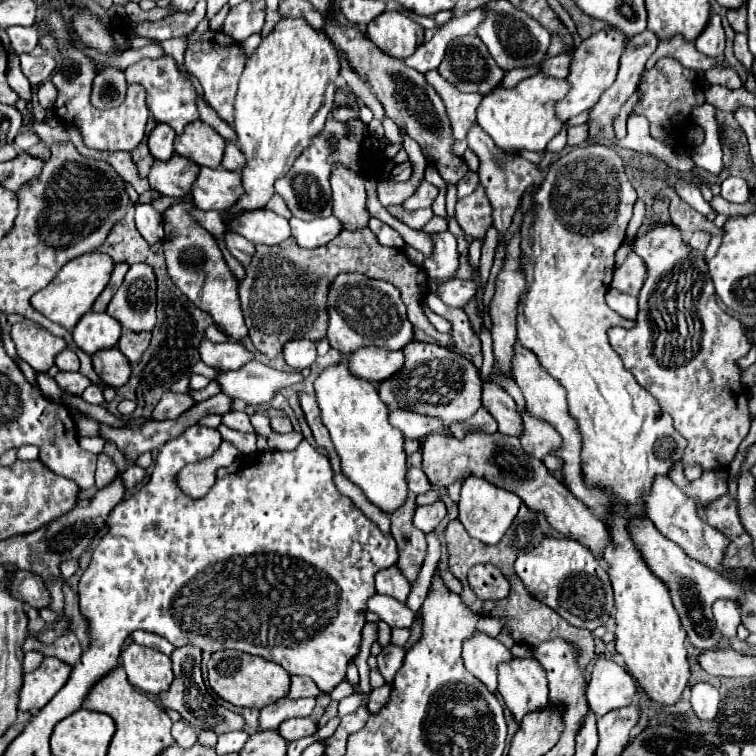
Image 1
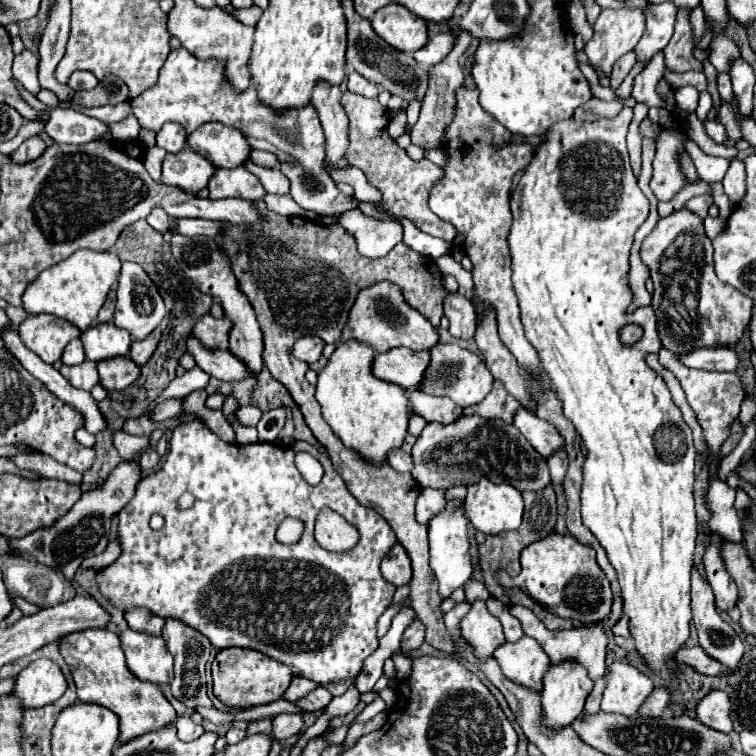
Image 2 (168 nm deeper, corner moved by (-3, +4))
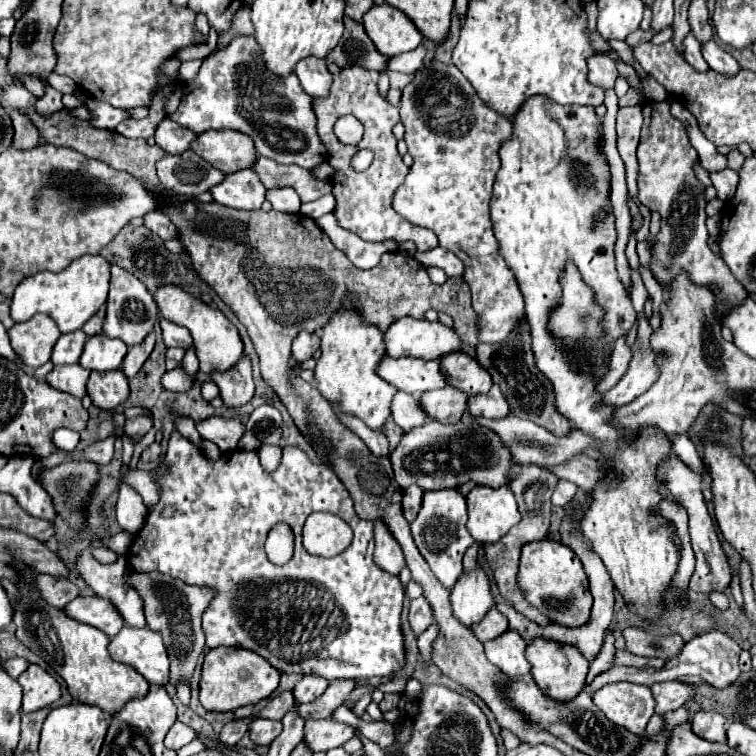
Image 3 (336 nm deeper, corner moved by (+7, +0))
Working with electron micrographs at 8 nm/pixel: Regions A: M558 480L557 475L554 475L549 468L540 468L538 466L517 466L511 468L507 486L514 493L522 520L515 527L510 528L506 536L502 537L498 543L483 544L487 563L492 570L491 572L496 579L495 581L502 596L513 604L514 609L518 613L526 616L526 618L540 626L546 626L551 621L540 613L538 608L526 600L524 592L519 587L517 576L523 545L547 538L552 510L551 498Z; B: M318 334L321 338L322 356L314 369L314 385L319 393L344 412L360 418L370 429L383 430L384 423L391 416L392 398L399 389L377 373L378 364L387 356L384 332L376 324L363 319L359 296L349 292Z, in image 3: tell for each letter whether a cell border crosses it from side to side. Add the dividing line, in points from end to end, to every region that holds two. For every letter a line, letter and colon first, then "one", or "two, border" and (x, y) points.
A: one
B: one

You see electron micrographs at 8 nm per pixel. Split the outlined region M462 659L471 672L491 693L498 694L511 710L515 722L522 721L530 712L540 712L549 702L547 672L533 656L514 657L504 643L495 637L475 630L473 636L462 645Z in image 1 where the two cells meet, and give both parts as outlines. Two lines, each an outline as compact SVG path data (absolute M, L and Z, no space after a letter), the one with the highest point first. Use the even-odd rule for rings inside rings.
M477 630L462 645L465 668L493 694L497 692L499 664L513 657L504 643Z
M533 656L513 657L511 661L498 666L497 692L504 701L504 705L511 710L515 722L522 721L530 712L540 712L549 702L547 672L540 661Z

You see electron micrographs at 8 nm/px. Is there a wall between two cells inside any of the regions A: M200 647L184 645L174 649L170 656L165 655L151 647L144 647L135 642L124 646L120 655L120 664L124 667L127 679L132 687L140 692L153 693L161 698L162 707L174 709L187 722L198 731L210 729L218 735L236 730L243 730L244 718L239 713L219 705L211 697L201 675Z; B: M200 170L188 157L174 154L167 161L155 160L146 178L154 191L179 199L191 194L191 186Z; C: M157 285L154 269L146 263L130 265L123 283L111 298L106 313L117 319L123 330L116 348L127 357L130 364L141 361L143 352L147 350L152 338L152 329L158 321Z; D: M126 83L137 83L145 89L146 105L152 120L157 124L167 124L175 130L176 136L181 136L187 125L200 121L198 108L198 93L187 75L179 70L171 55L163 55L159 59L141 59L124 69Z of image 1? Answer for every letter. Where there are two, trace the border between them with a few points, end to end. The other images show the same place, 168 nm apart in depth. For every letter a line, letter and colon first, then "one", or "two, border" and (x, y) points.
A: two, border (170, 656), (173, 677), (168, 686), (159, 694)
B: one
C: two, border (123, 329), (134, 332), (151, 332)
D: one

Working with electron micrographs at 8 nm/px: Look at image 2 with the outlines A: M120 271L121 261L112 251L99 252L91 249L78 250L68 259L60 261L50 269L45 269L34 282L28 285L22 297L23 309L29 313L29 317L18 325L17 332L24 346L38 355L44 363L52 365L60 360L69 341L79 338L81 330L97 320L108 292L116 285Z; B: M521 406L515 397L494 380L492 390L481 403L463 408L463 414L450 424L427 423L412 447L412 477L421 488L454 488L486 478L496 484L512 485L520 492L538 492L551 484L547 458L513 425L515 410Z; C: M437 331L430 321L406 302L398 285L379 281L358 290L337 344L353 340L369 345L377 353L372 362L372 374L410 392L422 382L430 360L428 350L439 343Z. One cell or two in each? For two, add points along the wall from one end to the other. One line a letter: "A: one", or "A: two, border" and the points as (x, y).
A: two, border (29, 314), (55, 314), (81, 329)
B: two, border (463, 414), (478, 414), (486, 418), (497, 418), (512, 423)
C: two, border (427, 350), (414, 350), (404, 346), (395, 346), (377, 354)

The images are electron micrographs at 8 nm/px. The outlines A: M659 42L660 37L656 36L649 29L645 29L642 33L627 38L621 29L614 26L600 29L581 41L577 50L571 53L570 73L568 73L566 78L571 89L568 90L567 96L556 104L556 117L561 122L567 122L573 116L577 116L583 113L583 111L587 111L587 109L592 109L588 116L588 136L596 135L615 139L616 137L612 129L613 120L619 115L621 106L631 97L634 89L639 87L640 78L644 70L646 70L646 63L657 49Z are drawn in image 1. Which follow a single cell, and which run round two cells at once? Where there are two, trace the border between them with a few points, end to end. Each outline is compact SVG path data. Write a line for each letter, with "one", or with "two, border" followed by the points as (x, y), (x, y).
A: two, border (628, 38), (619, 57), (616, 77), (600, 95), (592, 108)

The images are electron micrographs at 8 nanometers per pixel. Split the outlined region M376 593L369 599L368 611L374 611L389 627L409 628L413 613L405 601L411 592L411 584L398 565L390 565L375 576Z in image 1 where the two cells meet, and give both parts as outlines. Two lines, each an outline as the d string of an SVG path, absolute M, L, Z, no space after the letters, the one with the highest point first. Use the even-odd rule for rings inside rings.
M390 565L378 571L375 576L376 593L388 595L396 601L405 602L411 592L411 584L398 565Z
M375 594L369 599L368 611L374 611L389 627L409 628L412 624L413 613L405 602L396 601L388 595Z

